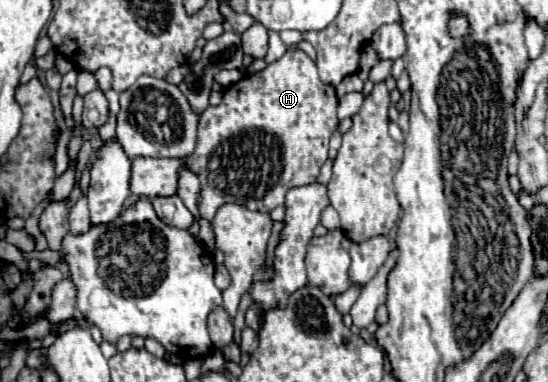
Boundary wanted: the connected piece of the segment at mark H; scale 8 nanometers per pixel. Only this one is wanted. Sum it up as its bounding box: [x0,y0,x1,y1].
[192,49,338,223]

